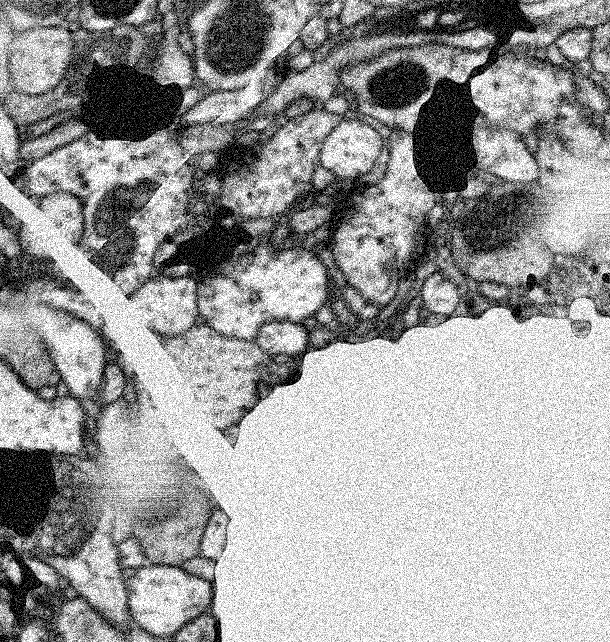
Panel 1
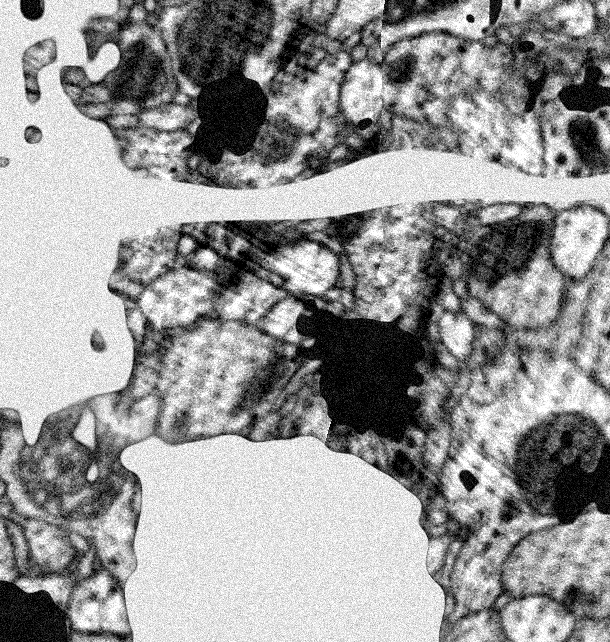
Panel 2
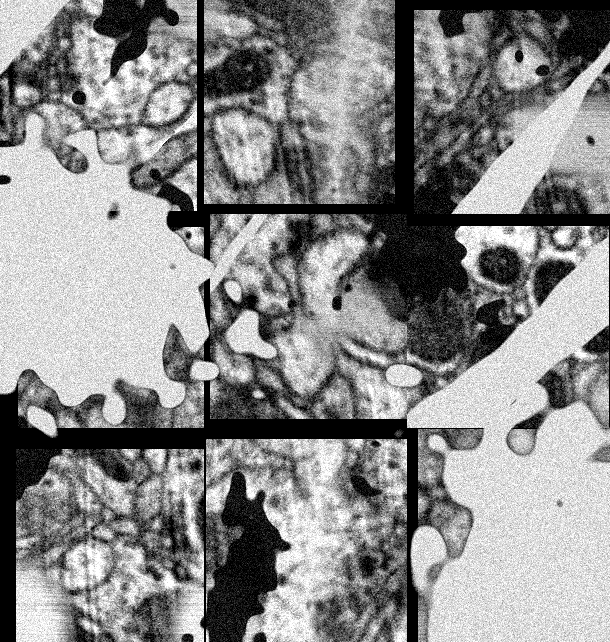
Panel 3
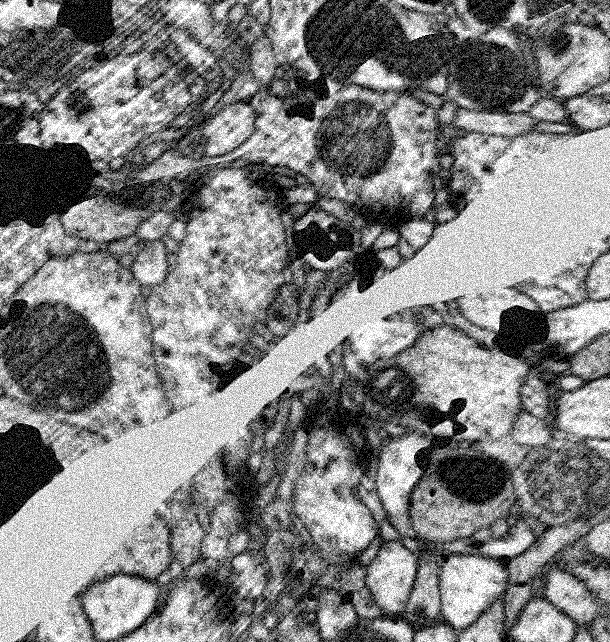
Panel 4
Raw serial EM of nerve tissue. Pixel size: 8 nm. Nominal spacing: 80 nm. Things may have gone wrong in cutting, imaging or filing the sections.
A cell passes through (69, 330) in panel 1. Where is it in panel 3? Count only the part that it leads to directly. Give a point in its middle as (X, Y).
(108, 155)

